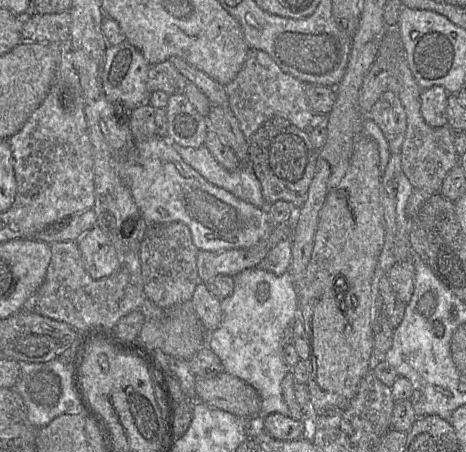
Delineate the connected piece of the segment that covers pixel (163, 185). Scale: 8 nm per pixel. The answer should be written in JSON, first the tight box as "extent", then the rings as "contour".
{"extent":[120,136,274,252],"contour":[[[168,136],[135,141],[120,169],[120,177],[148,226],[181,222],[189,228],[199,250],[219,252],[249,247],[261,240],[274,225],[266,209],[235,197],[201,176],[172,148]]]}

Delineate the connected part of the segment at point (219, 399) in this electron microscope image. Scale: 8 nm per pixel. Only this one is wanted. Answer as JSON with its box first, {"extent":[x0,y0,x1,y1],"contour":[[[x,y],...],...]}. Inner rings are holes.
{"extent":[195,372,261,419],"contour":[[[226,372],[211,378],[196,378],[195,393],[201,403],[242,419],[258,418],[261,409],[258,392],[242,379]]]}

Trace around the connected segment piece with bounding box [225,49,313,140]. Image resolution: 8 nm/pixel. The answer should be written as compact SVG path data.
M250 49L241 70L225 86L229 108L249 140L259 127L273 117L281 117L306 130L313 117L305 94L305 83L283 72L264 51Z

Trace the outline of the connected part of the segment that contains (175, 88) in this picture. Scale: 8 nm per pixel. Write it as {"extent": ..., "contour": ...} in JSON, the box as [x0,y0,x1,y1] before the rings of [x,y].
{"extent":[147,62,187,95],"contour":[[[169,62],[153,65],[148,70],[147,89],[152,93],[162,91],[167,95],[184,94],[187,79]]]}

